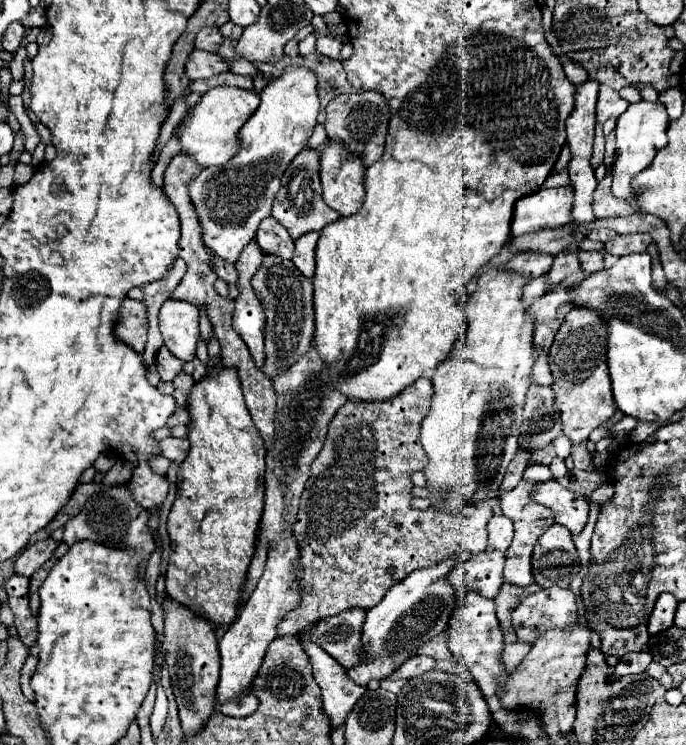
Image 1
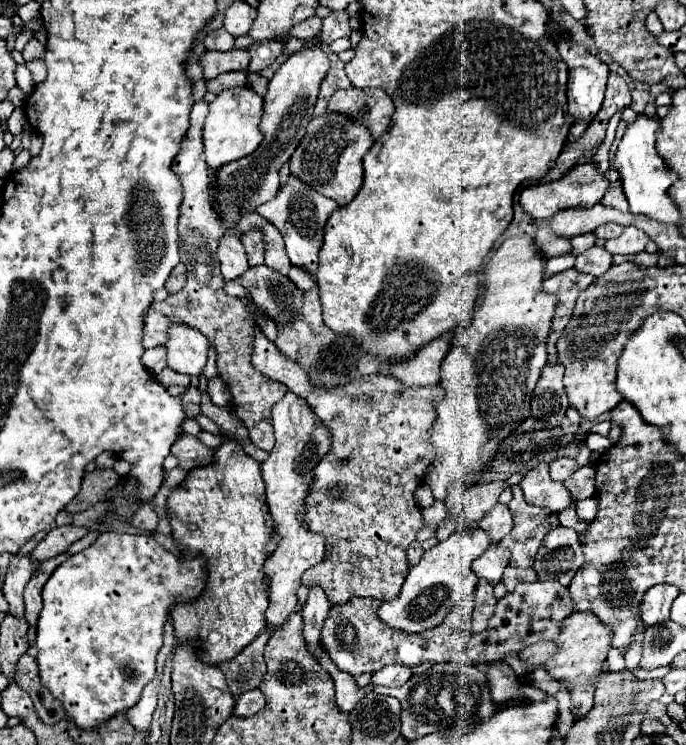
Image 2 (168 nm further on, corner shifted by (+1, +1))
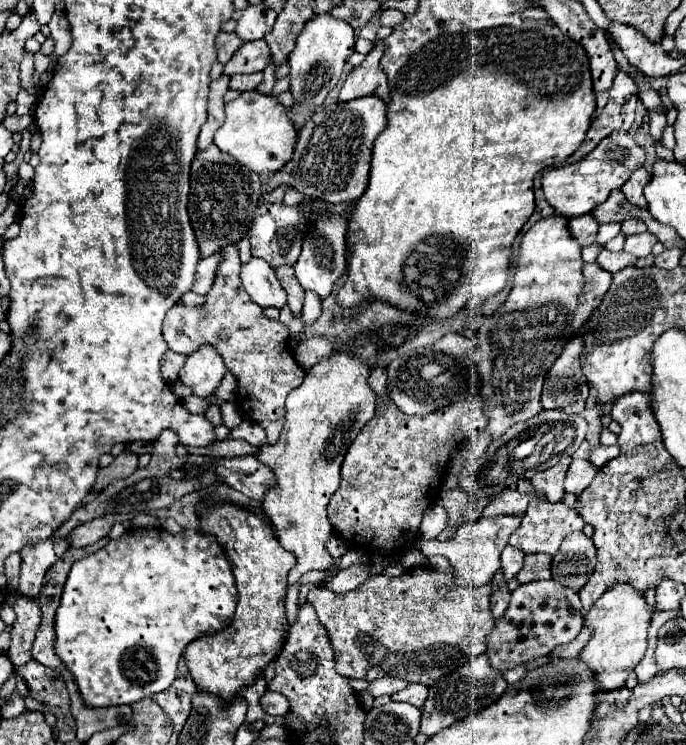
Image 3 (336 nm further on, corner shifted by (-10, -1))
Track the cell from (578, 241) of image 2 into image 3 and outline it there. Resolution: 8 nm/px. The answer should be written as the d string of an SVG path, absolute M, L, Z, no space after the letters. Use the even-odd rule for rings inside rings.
M603 224L599 226L599 232L597 232L597 244L605 246L617 234L619 234L619 224Z

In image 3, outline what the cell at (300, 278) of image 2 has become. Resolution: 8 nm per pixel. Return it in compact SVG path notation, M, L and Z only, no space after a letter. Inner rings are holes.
M305 290L305 304L303 304L303 320L305 320L305 324L317 320L319 314L321 314L319 296L313 290Z

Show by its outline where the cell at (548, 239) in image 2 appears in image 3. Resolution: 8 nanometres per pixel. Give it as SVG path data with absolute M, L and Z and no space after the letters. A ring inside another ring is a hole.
M583 214L579 218L569 220L569 232L581 246L589 246L589 244L595 242L597 228L599 226L591 220L591 214Z

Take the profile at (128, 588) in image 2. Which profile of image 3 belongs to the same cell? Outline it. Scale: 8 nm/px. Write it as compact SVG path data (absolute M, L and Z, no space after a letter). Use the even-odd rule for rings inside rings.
M131 528L95 554L73 562L55 616L55 654L73 674L85 706L133 704L167 690L175 680L177 660L185 646L201 634L225 630L235 612L235 602L237 588L231 564L215 536L205 536L199 530L173 536L163 528Z

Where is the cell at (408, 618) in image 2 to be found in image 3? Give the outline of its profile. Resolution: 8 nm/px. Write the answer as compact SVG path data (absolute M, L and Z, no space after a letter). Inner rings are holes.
M493 516L493 518L479 518L471 524L463 524L455 536L451 540L439 542L439 540L421 540L421 550L429 550L429 554L439 554L443 558L447 558L451 562L453 568L453 582L445 584L437 590L439 598L443 600L453 588L459 586L485 586L491 582L493 574L499 570L499 556L503 552L503 548L507 546L507 538L511 536L511 532L515 532L519 528L519 522L522 517L519 516Z

